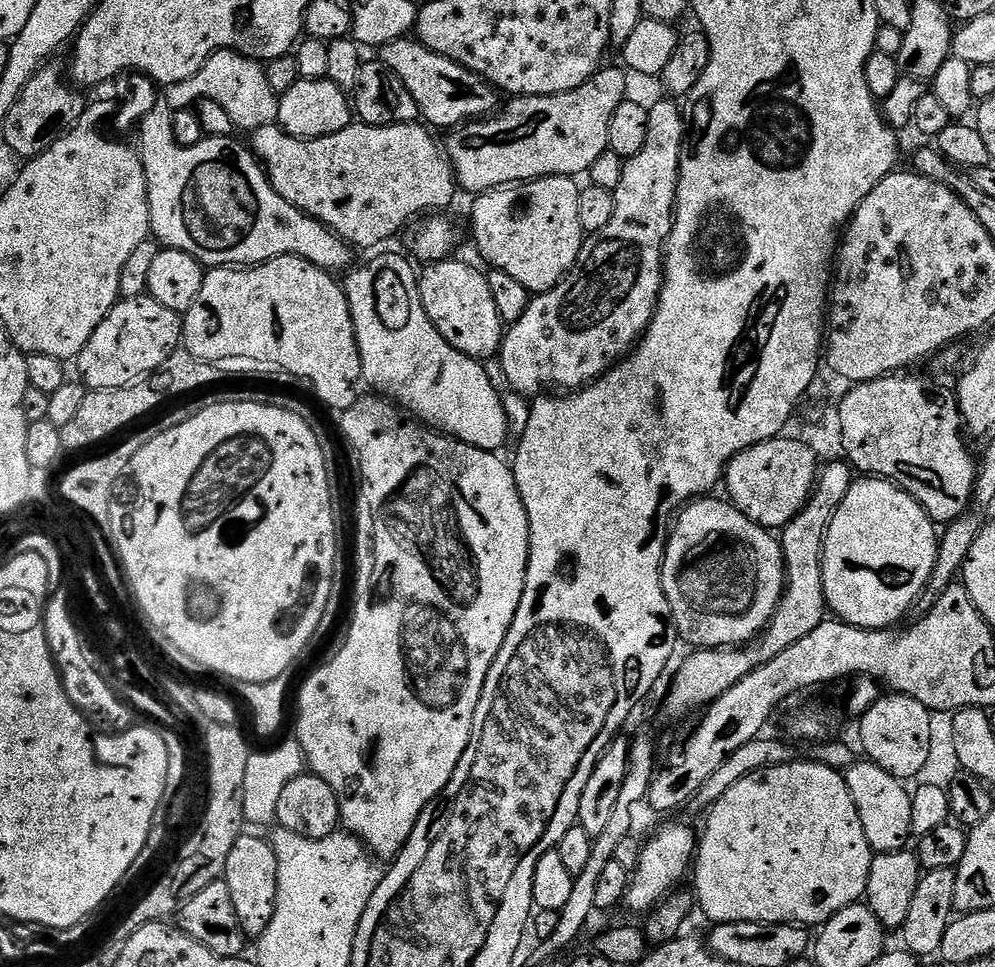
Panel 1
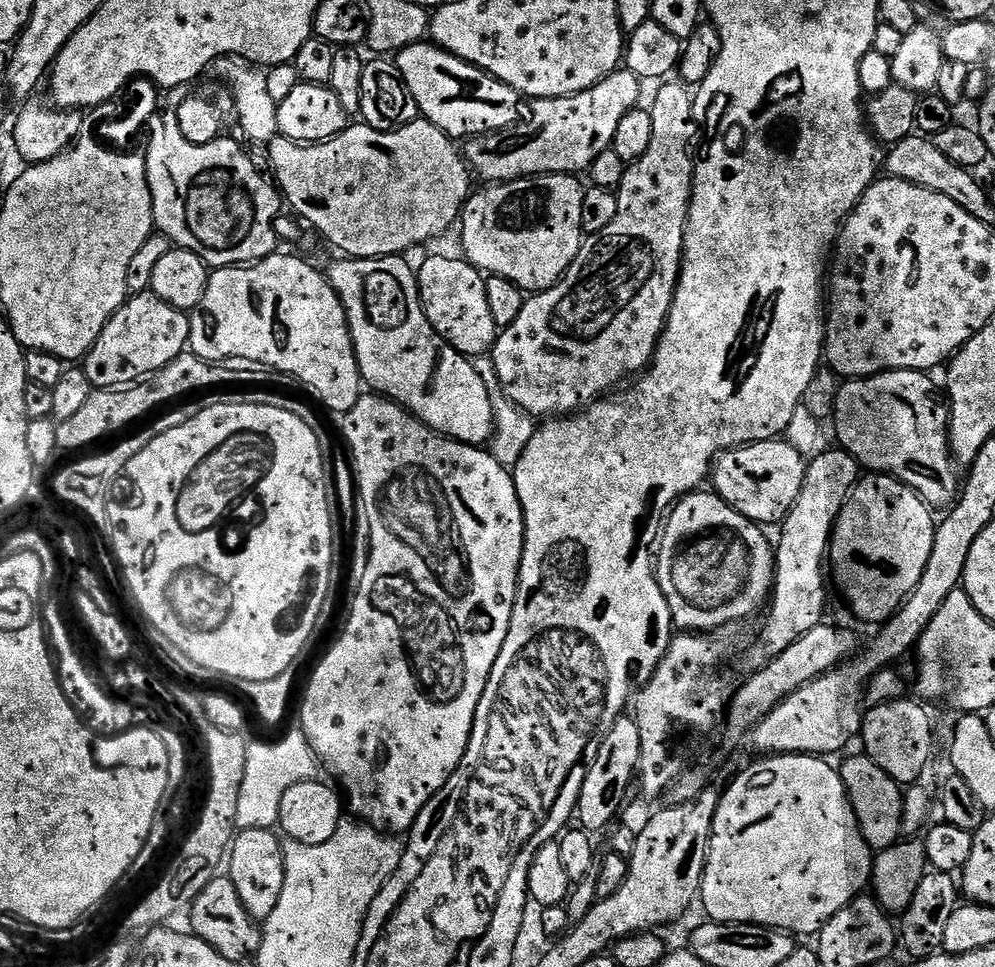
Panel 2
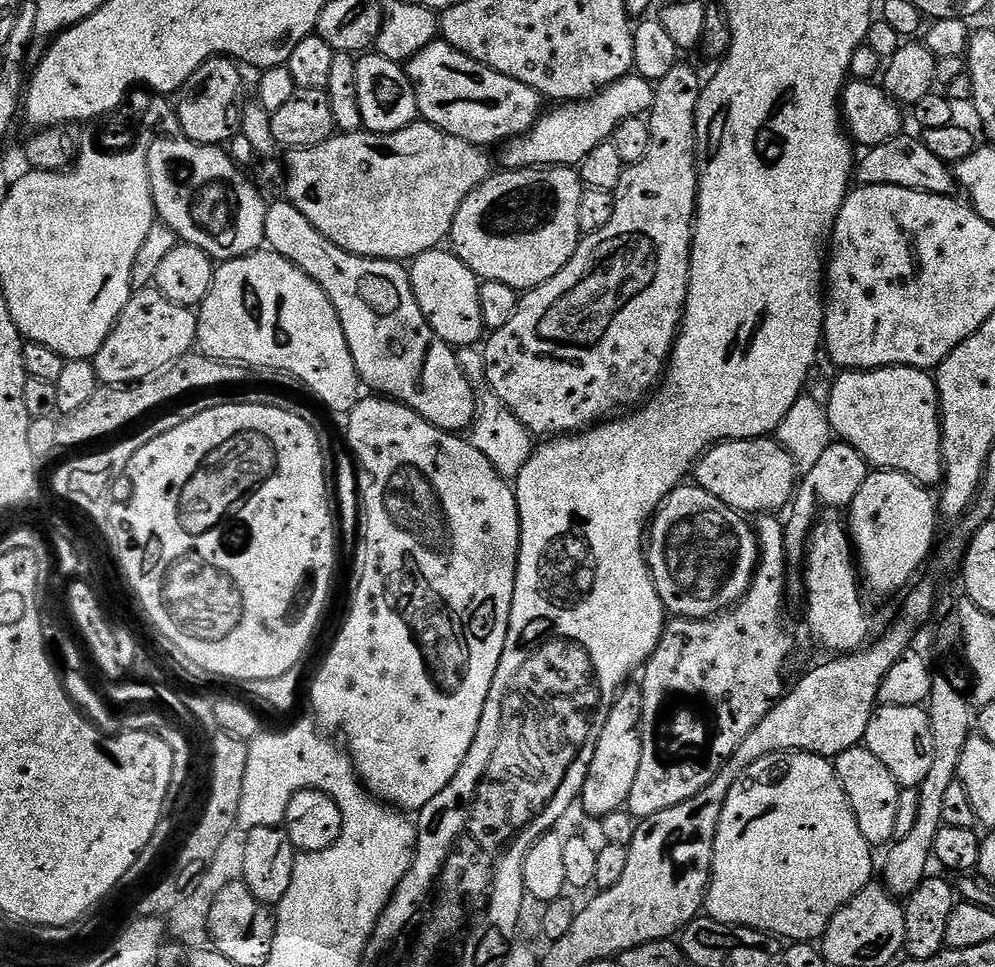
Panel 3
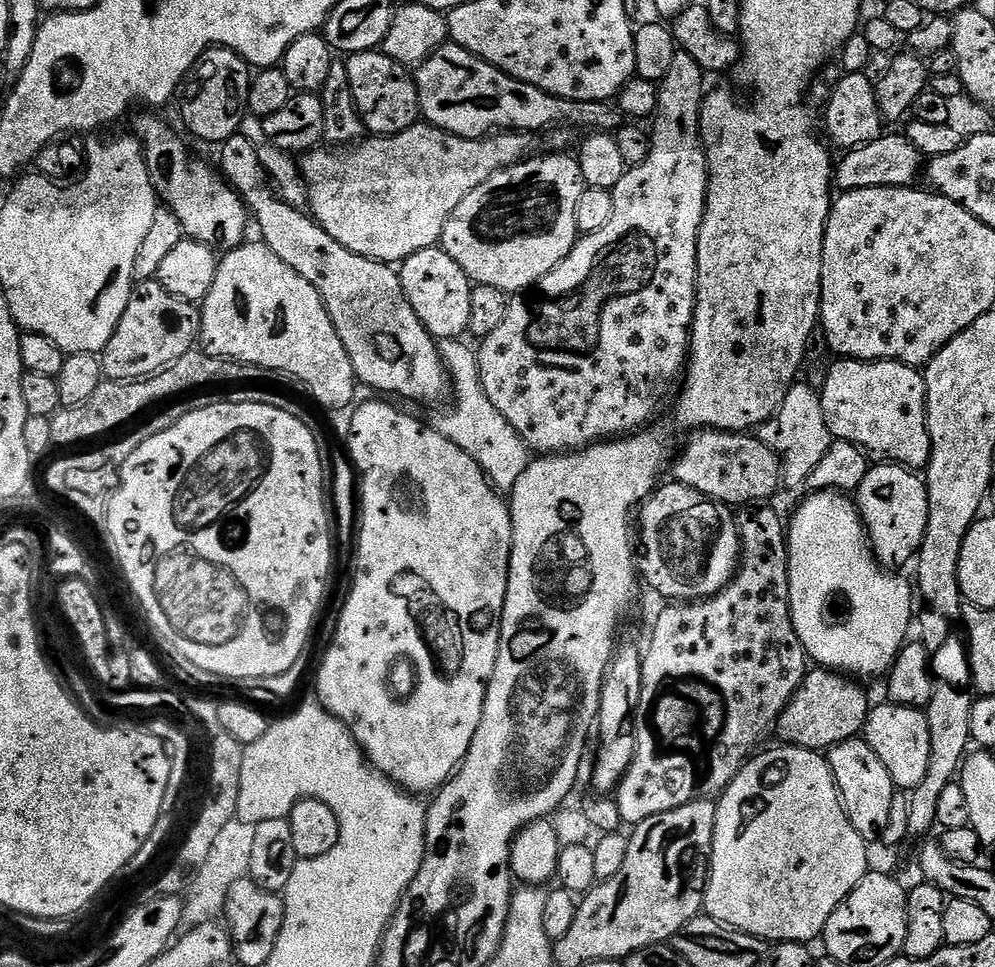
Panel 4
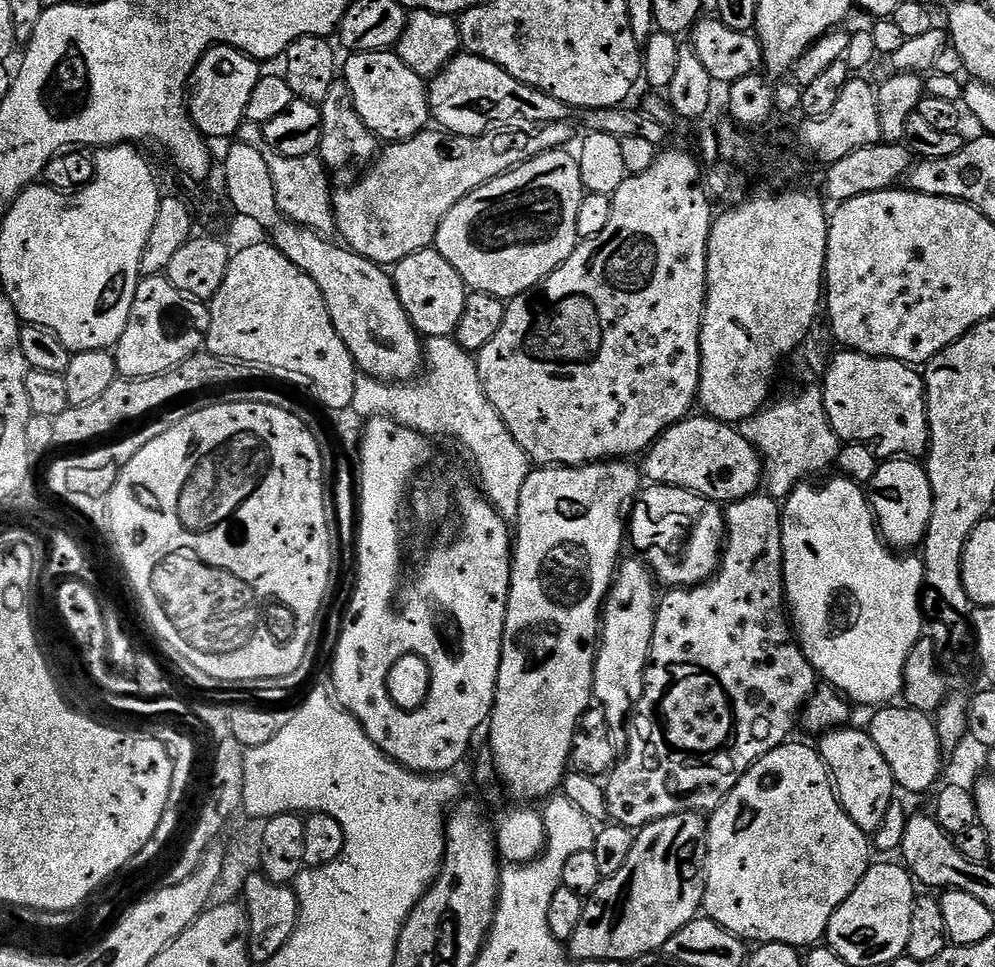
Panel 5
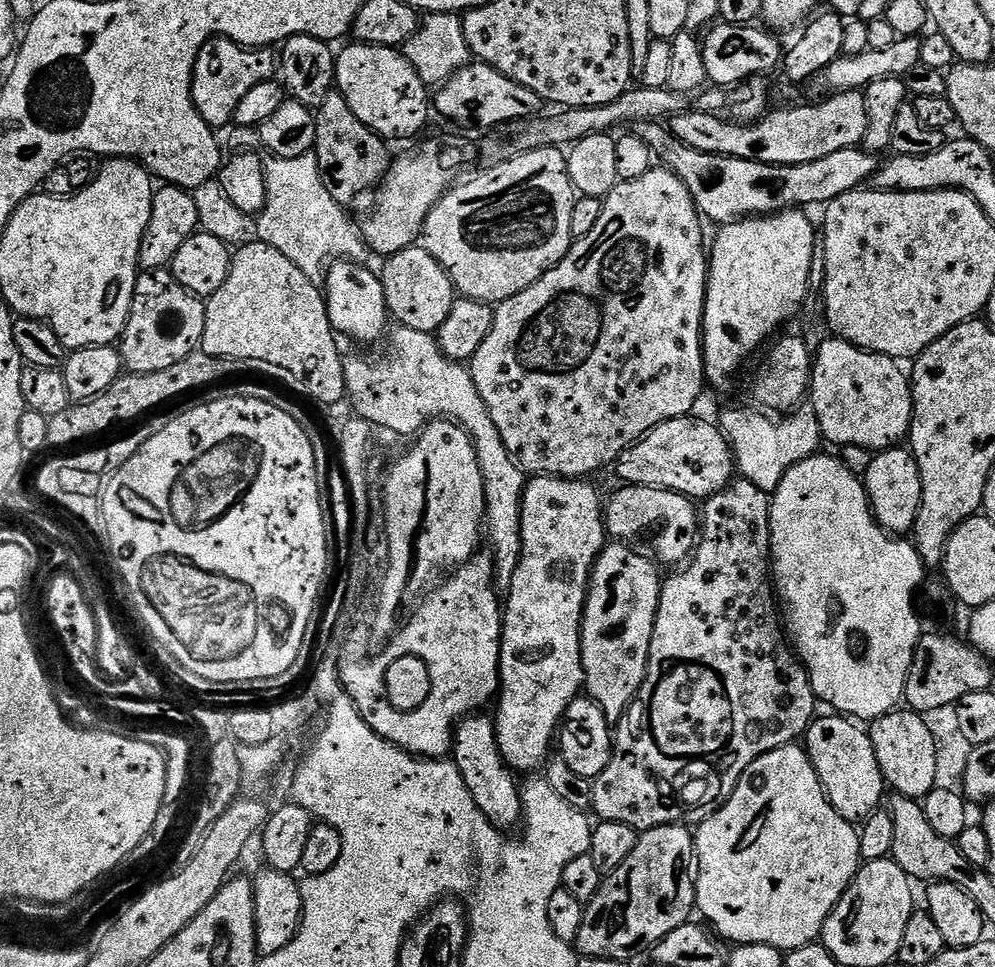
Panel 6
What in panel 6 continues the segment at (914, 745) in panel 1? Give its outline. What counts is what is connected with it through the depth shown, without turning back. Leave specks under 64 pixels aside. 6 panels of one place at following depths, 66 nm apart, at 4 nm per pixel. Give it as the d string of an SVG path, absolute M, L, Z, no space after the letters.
M911 710L887 712L882 718L871 721L870 735L874 742L874 754L878 754L878 766L884 775L885 785L893 793L923 801L924 796L936 787L936 746L921 713Z

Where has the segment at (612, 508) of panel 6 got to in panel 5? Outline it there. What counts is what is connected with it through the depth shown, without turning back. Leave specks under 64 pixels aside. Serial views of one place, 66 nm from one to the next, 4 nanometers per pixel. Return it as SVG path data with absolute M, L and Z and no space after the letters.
M649 483L641 487L626 516L630 548L632 544L637 552L633 553L642 558L653 577L659 583L661 580L668 584L664 586L669 589L694 588L709 579L718 567L725 535L721 505L674 484Z

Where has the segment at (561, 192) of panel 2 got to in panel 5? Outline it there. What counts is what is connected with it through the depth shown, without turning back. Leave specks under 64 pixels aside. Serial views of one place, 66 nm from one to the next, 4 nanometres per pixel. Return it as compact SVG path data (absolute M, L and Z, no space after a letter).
M557 150L555 152L547 152L538 158L528 160L525 164L512 168L506 174L502 174L498 178L494 178L490 182L486 182L482 186L478 186L478 190L474 190L470 194L466 194L459 202L453 206L450 211L442 218L442 222L436 231L436 239L434 247L436 251L442 254L442 258L446 258L446 262L450 262L450 266L454 266L454 270L458 270L458 274L462 278L462 282L474 292L485 292L491 296L498 297L499 300L513 300L518 294L522 294L526 290L536 287L558 266L562 266L566 262L566 258L570 258L570 254L574 254L578 237L576 235L576 227L578 226L578 206L585 196L584 183L580 177L578 170L578 162L573 153L568 150Z

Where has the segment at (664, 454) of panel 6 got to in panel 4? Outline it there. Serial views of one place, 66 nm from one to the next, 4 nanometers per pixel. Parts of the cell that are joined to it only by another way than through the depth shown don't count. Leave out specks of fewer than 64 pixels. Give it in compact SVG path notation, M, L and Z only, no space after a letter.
M696 430L691 433L688 445L680 452L680 457L675 457L670 472L673 472L675 483L684 484L687 488L693 488L709 496L712 500L718 500L721 504L737 506L752 506L757 502L768 502L776 492L777 486L782 480L781 465L777 455L767 447L755 435L742 432L717 432L715 430Z

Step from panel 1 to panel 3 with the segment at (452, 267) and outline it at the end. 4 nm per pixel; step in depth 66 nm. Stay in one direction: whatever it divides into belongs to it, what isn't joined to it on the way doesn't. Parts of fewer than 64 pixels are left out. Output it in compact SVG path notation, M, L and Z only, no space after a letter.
M432 248L411 261L410 275L418 310L422 310L426 322L432 327L434 334L438 334L438 338L442 338L456 350L481 343L486 332L480 302L482 281L472 273L470 266L466 266L466 262L459 260L451 250Z

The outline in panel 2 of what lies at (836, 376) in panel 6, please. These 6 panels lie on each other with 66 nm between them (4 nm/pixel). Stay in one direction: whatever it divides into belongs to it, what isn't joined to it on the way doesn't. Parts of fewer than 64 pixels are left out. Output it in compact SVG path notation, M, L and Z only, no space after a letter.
M902 370L901 372L879 372L877 376L852 378L847 382L841 383L840 393L836 395L836 411L834 413L834 425L836 427L835 443L843 448L844 451L849 452L860 463L861 469L867 470L872 474L894 476L896 479L901 480L908 488L915 490L929 508L933 510L941 508L941 510L944 510L956 503L962 484L958 476L956 480L958 468L952 458L952 449L948 447L948 406L942 399L941 393L940 396L936 393L936 384L931 380L932 378L931 375L922 372Z

